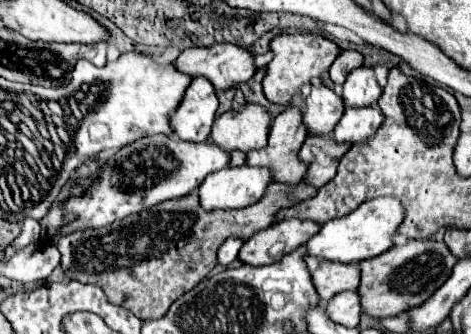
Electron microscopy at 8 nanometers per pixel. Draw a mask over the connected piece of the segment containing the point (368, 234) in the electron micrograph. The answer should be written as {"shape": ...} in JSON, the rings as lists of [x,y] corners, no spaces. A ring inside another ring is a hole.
{"shape":[[[377,197],[377,199],[365,201],[349,215],[323,223],[317,235],[313,235],[307,241],[307,253],[319,259],[329,259],[339,263],[353,263],[353,261],[359,263],[363,259],[369,259],[387,251],[393,245],[391,235],[397,231],[401,221],[403,221],[403,207],[397,199]]]}

